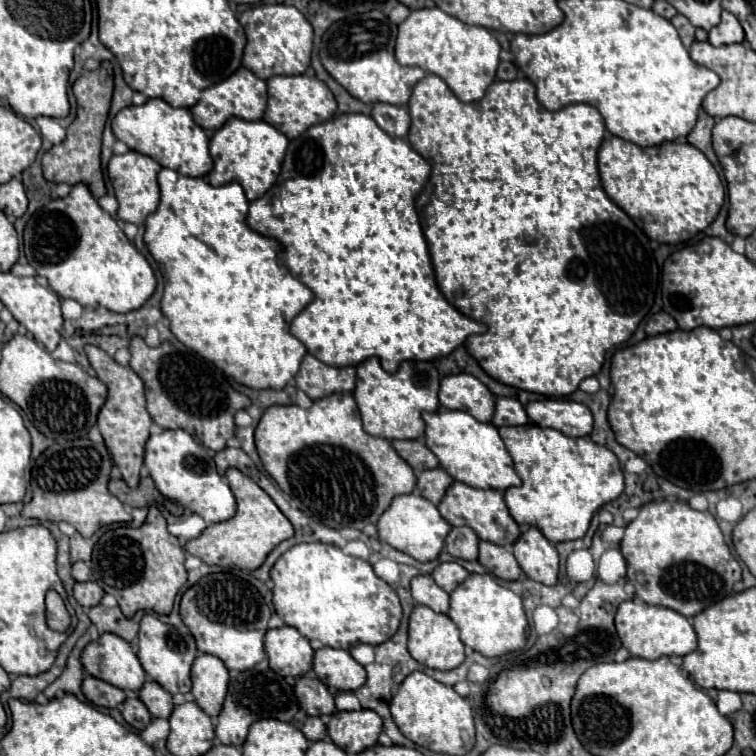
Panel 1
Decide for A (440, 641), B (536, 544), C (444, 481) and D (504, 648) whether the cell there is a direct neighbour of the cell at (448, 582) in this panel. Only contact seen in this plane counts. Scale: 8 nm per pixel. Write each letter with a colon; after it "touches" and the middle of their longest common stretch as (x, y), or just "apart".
A: apart
B: apart
C: apart
D: touches (459, 584)

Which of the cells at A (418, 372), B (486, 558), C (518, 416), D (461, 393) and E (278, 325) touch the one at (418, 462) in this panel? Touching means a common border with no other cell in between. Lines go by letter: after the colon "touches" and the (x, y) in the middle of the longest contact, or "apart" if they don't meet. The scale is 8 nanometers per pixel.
A: touches (407, 439)
B: apart
C: apart
D: apart
E: apart

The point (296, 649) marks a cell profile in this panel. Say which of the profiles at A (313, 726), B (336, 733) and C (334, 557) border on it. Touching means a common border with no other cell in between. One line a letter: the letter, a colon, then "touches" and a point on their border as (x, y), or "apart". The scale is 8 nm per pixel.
A: apart
B: apart
C: touches (299, 632)

